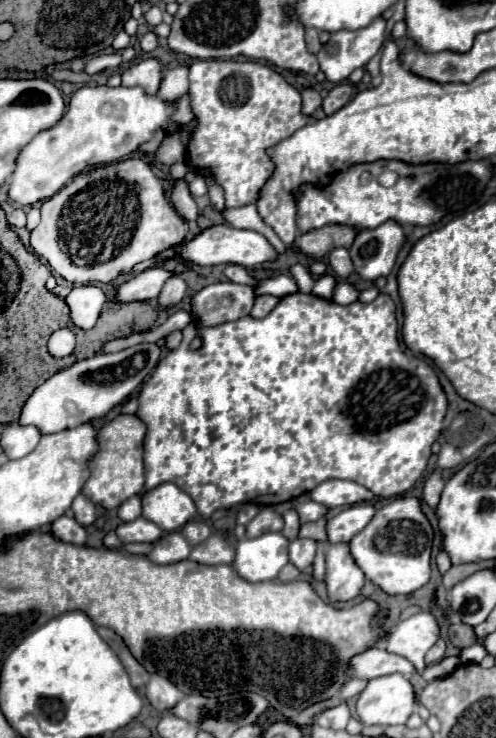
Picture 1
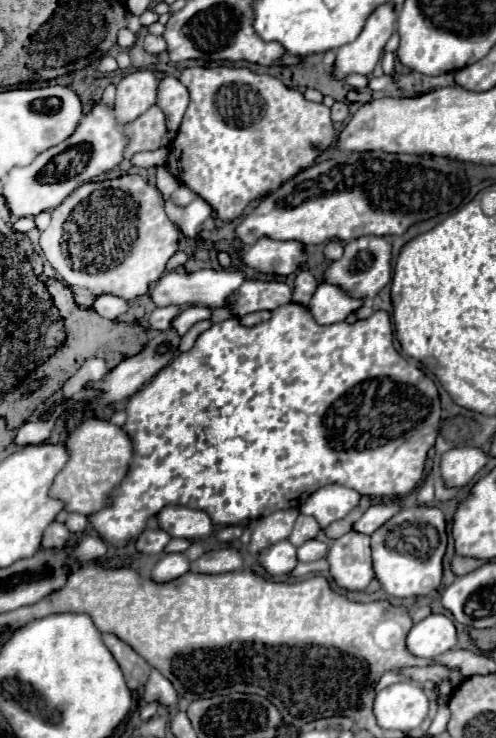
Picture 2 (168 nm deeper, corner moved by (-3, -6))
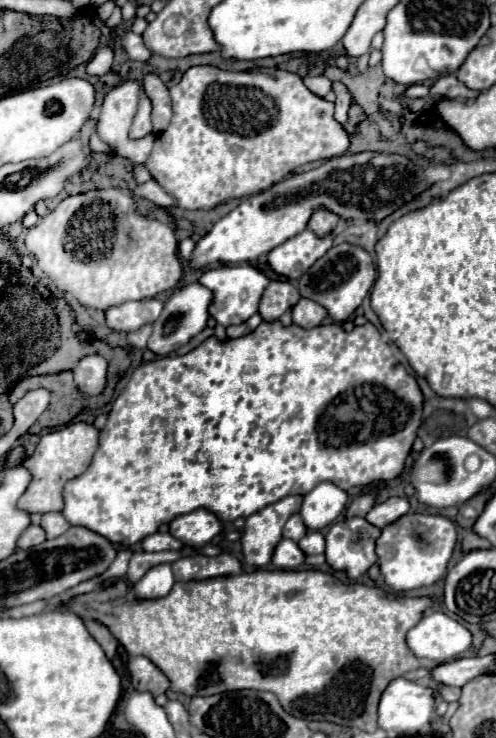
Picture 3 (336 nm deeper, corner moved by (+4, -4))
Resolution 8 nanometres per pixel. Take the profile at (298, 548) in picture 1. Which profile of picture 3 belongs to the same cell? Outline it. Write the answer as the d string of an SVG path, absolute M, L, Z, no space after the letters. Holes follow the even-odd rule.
M309 530L301 540L299 540L299 548L303 548L303 552L309 554L323 554L325 552L325 538L321 532Z

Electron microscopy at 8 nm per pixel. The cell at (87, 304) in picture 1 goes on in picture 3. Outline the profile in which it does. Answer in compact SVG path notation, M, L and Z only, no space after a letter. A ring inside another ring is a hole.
M157 298L141 300L141 302L127 302L119 308L109 308L105 312L107 324L119 332L135 332L145 324L153 324L163 310L163 302Z

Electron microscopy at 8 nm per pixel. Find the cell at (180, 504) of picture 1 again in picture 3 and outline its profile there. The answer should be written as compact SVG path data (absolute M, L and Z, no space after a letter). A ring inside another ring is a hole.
M203 508L177 516L169 524L169 532L189 546L205 546L221 530L223 530L223 522L213 512Z

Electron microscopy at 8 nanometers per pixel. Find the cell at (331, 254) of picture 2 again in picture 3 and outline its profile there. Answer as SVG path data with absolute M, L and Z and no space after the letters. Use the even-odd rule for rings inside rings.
M317 208L309 218L311 230L319 232L319 236L323 236L323 232L331 232L331 228L335 228L335 224L339 224L339 216L325 208Z

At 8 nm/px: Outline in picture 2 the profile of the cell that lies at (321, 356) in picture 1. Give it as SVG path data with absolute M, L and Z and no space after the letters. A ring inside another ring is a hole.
M290 302L286 306L280 306L272 312L272 318L268 322L262 322L258 326L244 326L238 318L224 320L220 324L214 324L206 332L202 332L196 340L196 344L188 350L176 356L164 370L160 370L142 390L138 390L132 398L128 398L126 414L128 420L122 426L134 444L134 456L130 470L122 484L114 490L114 500L108 508L102 508L98 514L88 516L92 528L112 542L114 546L122 546L134 538L146 528L146 520L150 516L156 516L160 508L168 504L182 504L188 508L204 510L214 526L228 526L238 524L242 520L256 520L262 516L268 516L276 510L286 508L298 508L314 490L326 486L326 484L342 484L348 486L364 496L406 496L410 494L424 474L424 464L428 458L428 450L434 446L438 436L438 424L440 424L440 396L436 390L436 384L432 378L428 378L420 368L406 362L396 350L394 350L394 336L392 336L392 324L386 310L376 310L366 320L356 322L336 322L330 326L320 326L310 310L302 304Z

